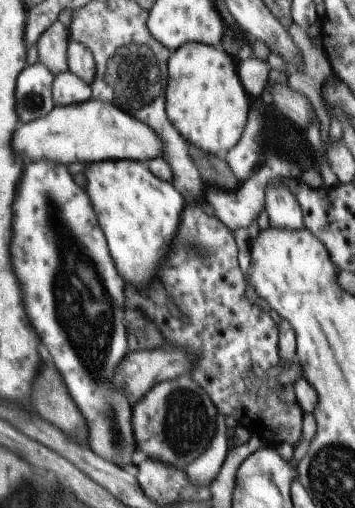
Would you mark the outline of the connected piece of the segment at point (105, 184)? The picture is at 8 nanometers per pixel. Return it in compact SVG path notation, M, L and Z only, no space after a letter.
M128 159L87 163L82 173L86 176L85 191L94 204L118 272L126 282L150 284L164 262L162 258L170 240L176 234L184 208L182 195L170 182L156 178L142 161Z

